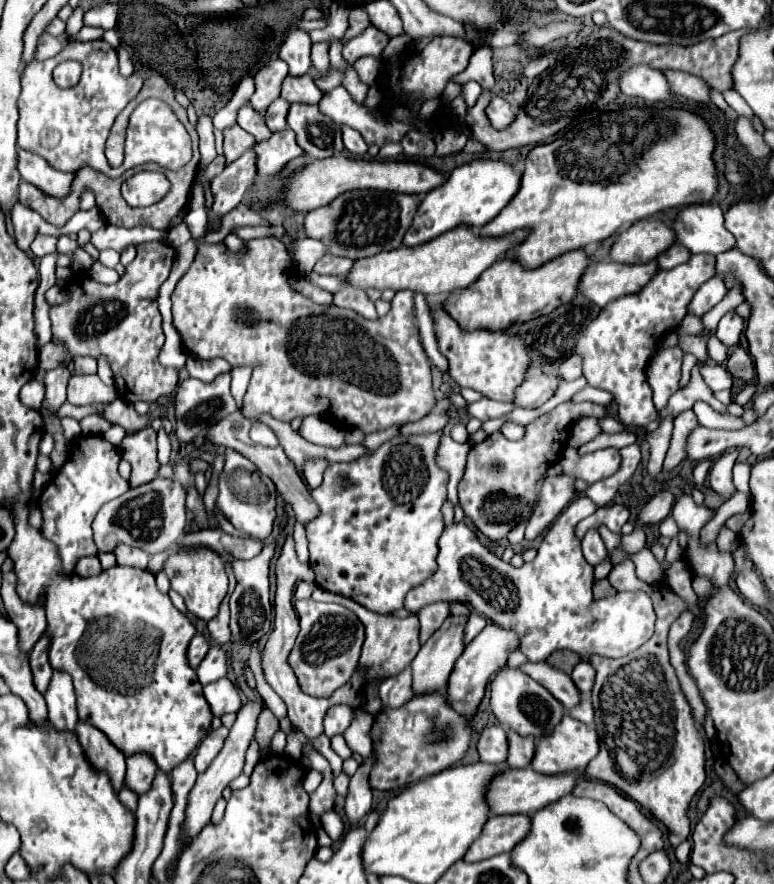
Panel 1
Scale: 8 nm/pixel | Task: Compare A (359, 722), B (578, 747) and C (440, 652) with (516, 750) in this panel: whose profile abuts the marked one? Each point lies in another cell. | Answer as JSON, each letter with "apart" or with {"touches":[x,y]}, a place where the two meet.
{"A":"apart","B":{"touches":[534,752]},"C":"apart"}

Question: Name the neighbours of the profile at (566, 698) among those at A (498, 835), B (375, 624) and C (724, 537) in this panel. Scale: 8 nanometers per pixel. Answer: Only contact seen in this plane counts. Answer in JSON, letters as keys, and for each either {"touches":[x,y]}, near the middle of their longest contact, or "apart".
{"A":"apart","B":"apart","C":"apart"}

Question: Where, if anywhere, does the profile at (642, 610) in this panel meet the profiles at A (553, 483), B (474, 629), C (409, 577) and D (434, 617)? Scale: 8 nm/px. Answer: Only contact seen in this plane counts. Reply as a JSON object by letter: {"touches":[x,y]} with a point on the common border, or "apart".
{"A":{"touches":[558,516]},"B":{"touches":[479,614]},"C":{"touches":[432,573]},"D":{"touches":[433,602]}}

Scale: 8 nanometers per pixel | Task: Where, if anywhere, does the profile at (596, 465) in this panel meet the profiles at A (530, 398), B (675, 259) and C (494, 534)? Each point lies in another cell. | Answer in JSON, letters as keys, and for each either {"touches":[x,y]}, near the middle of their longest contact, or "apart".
{"A":"apart","B":"apart","C":{"touches":[559,455]}}

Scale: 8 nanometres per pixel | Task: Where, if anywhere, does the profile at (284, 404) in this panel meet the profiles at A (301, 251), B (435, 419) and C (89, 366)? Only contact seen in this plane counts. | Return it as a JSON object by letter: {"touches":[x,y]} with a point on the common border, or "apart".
{"A":{"touches":[291,258]},"B":{"touches":[423,416]},"C":"apart"}

